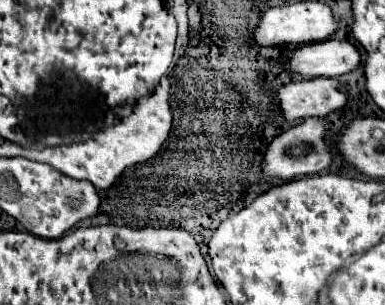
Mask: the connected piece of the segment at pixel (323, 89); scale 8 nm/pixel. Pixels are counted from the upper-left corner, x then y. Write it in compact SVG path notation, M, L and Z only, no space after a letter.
M311 78L283 86L279 102L289 120L327 116L347 104L347 92L339 90L337 78Z

